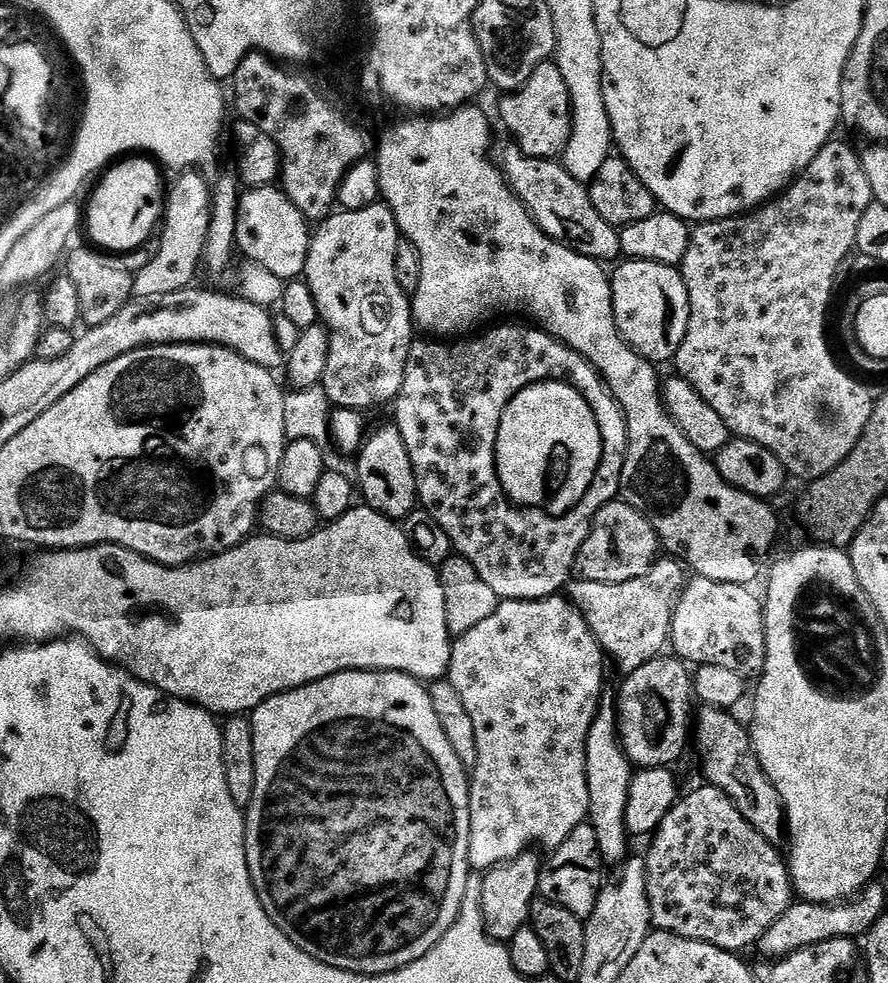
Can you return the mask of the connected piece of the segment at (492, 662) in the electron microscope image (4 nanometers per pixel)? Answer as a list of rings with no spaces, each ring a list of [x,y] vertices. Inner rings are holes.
[[[557,594],[541,600],[501,600],[498,610],[485,618],[474,630],[455,637],[452,641],[450,666],[446,679],[458,690],[470,719],[474,722],[475,741],[478,758],[475,768],[470,772],[470,850],[468,851],[468,867],[473,873],[483,874],[498,864],[505,864],[518,858],[523,852],[540,849],[551,850],[562,846],[566,838],[589,819],[590,786],[586,786],[586,738],[590,734],[590,726],[594,722],[594,714],[600,708],[600,698],[605,695],[604,649],[594,638],[586,618],[573,606],[567,595]]]

